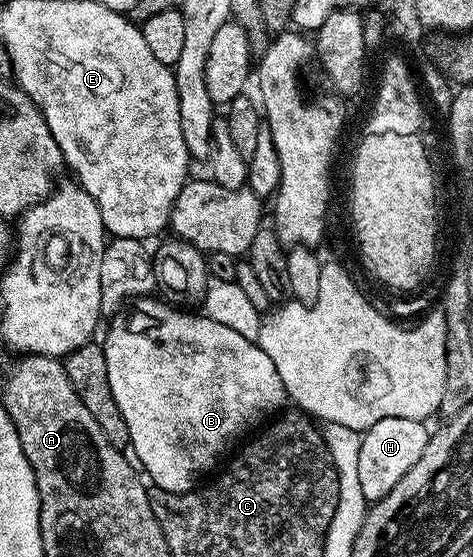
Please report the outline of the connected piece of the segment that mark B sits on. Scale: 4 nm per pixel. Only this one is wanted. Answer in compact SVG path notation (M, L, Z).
M140 298L137 299L127 311L117 315L115 319L109 323L113 324L109 326L108 333L105 334L104 340L102 339L102 347L106 356L106 378L110 378L110 391L114 401L118 404L119 410L122 412L122 416L126 420L127 429L130 432L129 442L131 455L134 457L135 463L142 469L143 475L147 477L149 481L151 481L150 479L153 480L151 483L155 485L155 487L170 492L181 493L193 491L193 489L201 483L200 475L202 475L203 472L210 471L211 468L219 462L220 456L225 455L224 457L227 457L249 433L259 429L273 414L279 413L281 409L285 407L283 404L286 404L288 400L286 390L282 386L284 373L281 365L277 363L269 352L263 352L257 341L242 338L242 334L238 334L234 330L229 330L228 327L222 326L222 322L214 322L206 315L197 314L197 316L195 316L196 314L197 313L192 310L181 310L179 307L173 306L160 298Z

